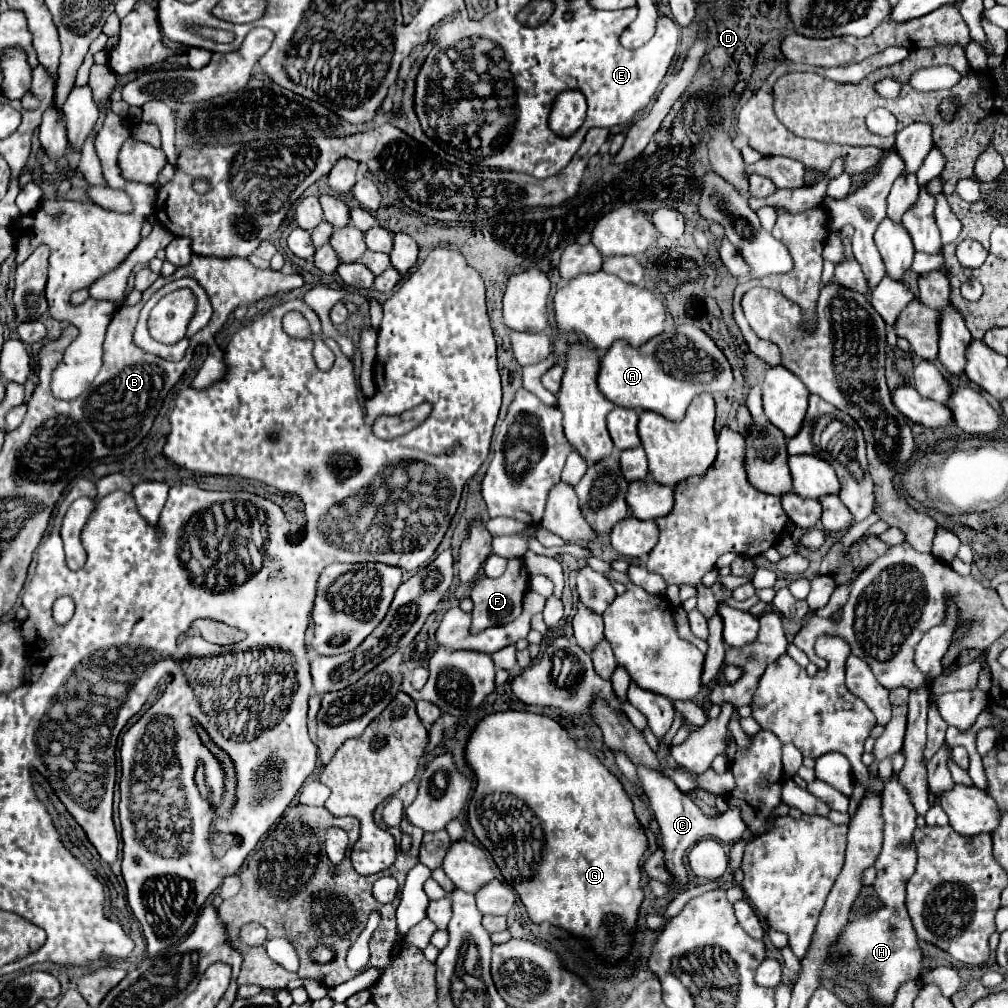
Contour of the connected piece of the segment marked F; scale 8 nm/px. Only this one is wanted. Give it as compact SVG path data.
M510 559L504 575L496 577L496 579L488 579L482 577L474 583L472 589L472 601L474 601L474 611L472 611L472 629L474 631L482 631L484 627L492 627L492 625L504 625L512 619L516 619L522 611L522 597L528 589L528 571L524 565L524 559Z

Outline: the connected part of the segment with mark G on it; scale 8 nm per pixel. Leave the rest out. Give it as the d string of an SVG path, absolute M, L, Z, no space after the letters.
M498 711L498 713L490 713L486 715L482 721L476 723L474 731L468 737L466 749L464 749L464 761L466 765L474 771L476 775L476 787L472 793L472 799L468 803L468 821L472 825L474 835L478 837L478 841L484 845L484 849L490 851L494 863L498 865L500 873L504 875L504 879L518 891L522 903L528 909L528 915L534 923L552 923L558 925L574 935L586 937L594 949L598 949L610 963L620 961L624 955L628 955L630 951L630 937L634 933L636 927L636 915L638 915L638 907L642 901L642 889L640 889L640 869L638 863L646 851L646 835L644 829L640 827L632 803L626 795L626 791L622 789L620 781L586 749L576 747L576 741L564 731L564 727L560 723L556 723L554 719L546 717L546 715L536 715L536 713L526 713L526 711Z

